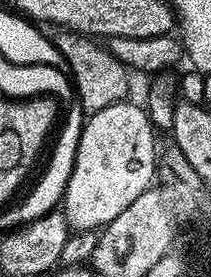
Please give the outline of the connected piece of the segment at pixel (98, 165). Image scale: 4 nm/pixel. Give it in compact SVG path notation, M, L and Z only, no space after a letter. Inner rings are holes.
M132 100L109 104L83 123L75 163L63 194L61 209L72 231L99 230L117 220L137 196L152 189L157 178L156 131L146 109Z

